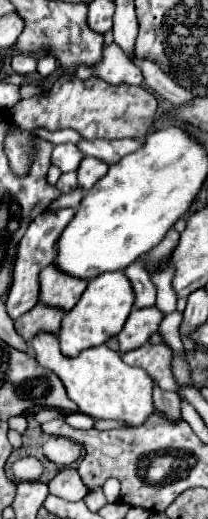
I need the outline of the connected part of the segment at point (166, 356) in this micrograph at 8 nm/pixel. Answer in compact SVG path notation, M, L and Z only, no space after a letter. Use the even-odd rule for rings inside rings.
M143 344L127 354L121 356L125 364L135 366L145 370L153 380L157 380L157 384L165 391L177 392L179 386L175 384L175 376L173 376L173 350L165 344L161 346L151 346L151 344Z

